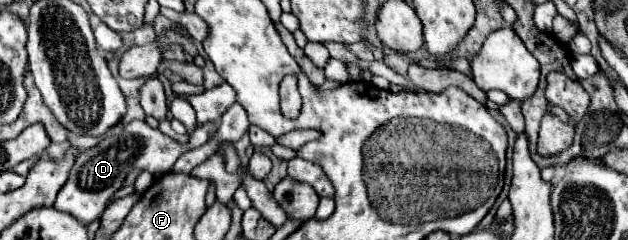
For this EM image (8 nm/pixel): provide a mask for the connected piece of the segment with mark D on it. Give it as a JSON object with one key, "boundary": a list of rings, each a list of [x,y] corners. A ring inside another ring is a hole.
{"boundary":[[[132,121],[128,125],[118,125],[96,147],[82,151],[78,155],[66,185],[60,189],[56,197],[54,207],[58,211],[74,215],[82,223],[96,221],[104,213],[106,201],[122,187],[122,181],[128,175],[128,171],[146,169],[152,175],[168,173],[184,151],[188,151],[188,145],[182,145],[166,137],[162,131],[148,127],[146,121]]]}

